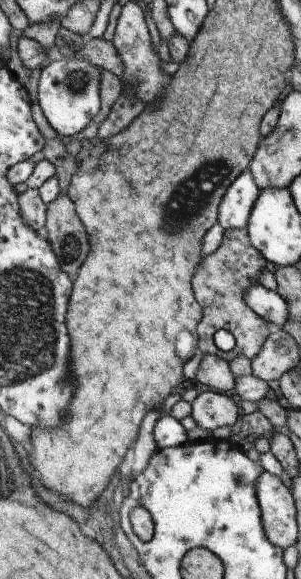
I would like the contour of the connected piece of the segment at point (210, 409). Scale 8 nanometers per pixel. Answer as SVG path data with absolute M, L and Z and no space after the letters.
M209 389L199 394L190 403L190 417L199 428L208 432L222 425L234 425L238 407L226 395Z

